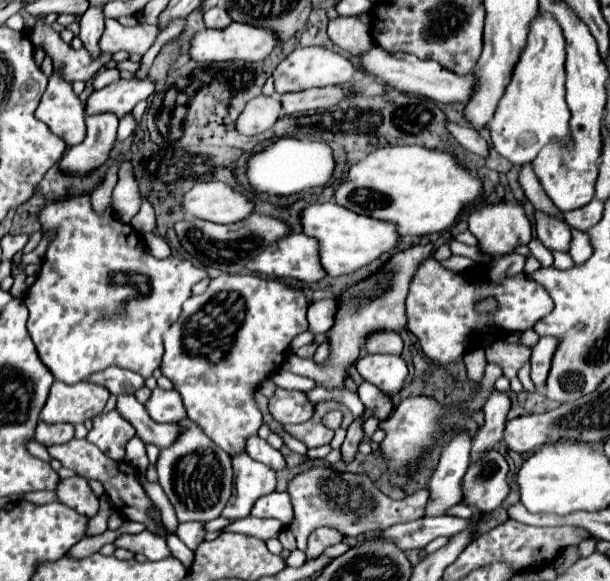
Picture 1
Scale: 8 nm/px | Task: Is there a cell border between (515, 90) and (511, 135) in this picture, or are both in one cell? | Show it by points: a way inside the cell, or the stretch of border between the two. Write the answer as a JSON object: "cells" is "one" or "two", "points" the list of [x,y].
{"cells":"one","points":[[515,113]]}

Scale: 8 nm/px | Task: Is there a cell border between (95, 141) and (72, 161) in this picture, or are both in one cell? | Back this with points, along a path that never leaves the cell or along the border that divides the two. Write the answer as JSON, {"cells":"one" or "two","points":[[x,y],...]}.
{"cells":"one","points":[[85,150]]}

